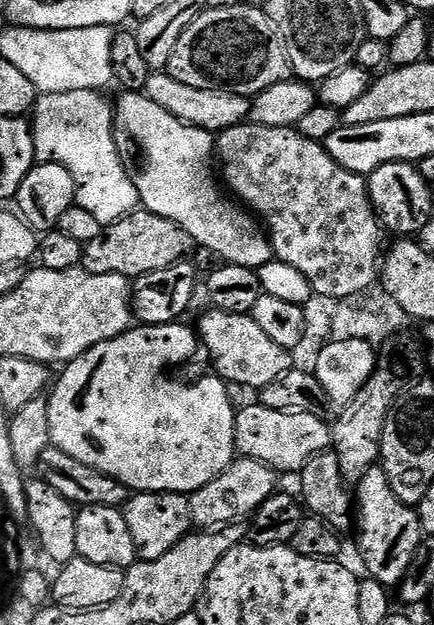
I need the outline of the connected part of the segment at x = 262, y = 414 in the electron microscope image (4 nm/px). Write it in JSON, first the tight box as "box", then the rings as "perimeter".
{"box":[235,402,331,473],"perimeter":[[[260,402],[235,413],[236,452],[244,459],[269,465],[277,473],[298,473],[313,456],[324,454],[330,447],[331,427],[309,413],[281,413]]]}

